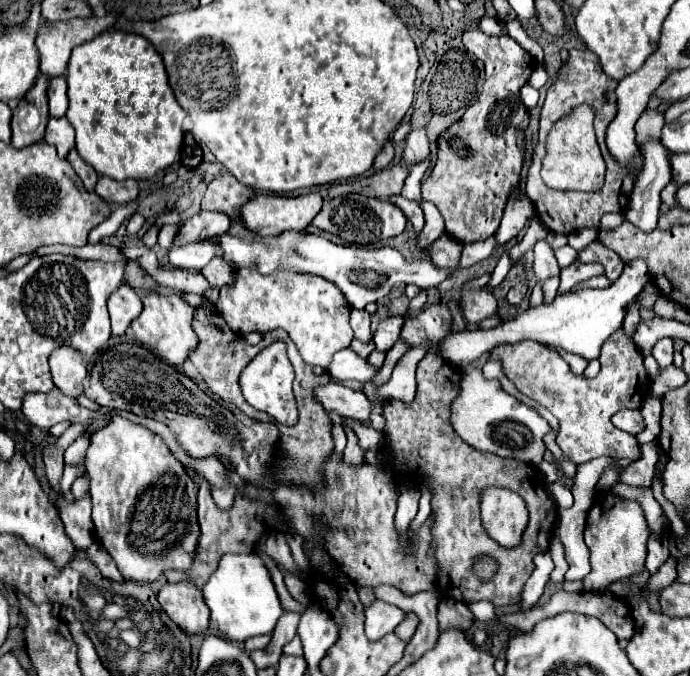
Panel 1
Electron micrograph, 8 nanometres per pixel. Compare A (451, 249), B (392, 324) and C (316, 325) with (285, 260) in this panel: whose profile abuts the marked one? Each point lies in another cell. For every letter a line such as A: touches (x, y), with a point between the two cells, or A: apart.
A: touches (442, 267)
B: apart
C: touches (300, 273)

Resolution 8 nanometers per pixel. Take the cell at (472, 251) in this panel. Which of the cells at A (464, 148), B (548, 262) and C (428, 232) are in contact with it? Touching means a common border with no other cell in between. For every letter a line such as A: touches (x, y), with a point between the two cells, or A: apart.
A: touches (477, 241)
B: apart
C: apart

